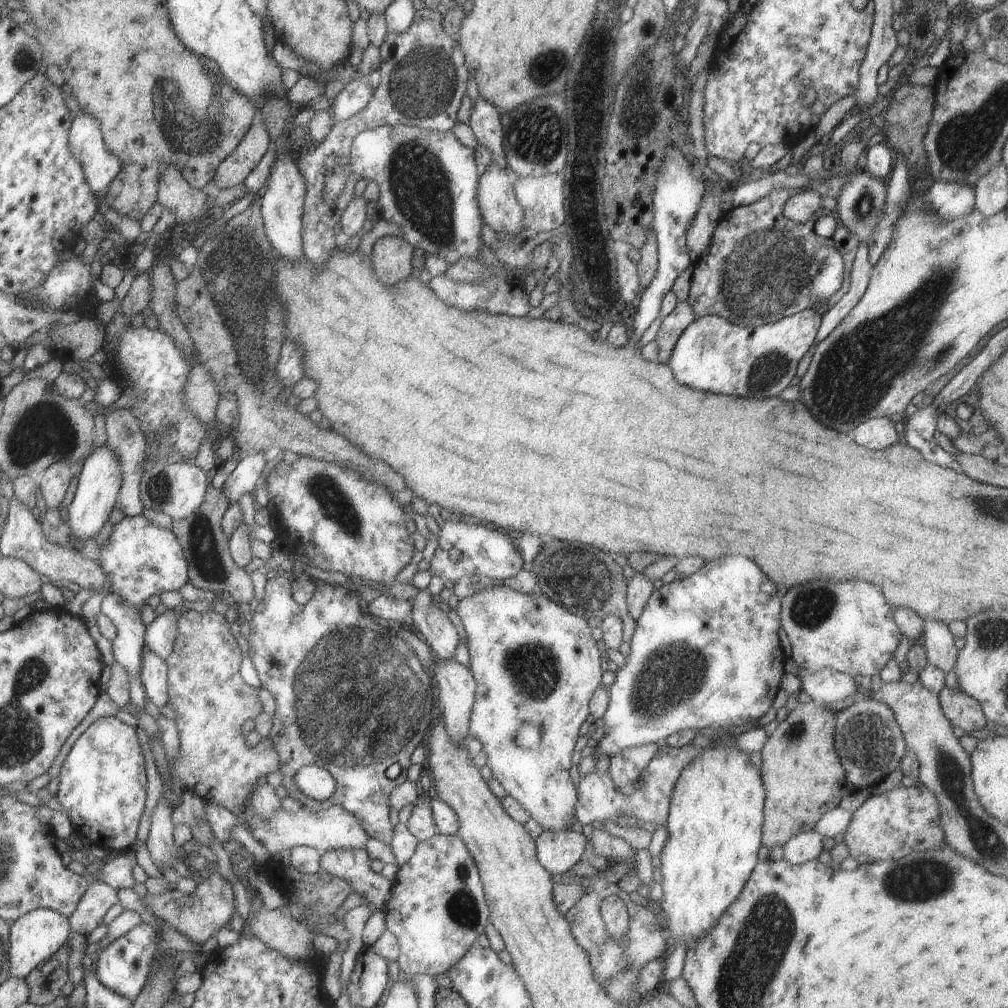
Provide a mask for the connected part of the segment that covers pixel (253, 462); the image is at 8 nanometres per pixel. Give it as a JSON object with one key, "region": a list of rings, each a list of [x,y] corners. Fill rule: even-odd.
{"region":[[[265,451],[239,455],[236,468],[222,486],[230,504],[236,504],[243,494],[254,493],[261,482],[266,464],[268,460]]]}

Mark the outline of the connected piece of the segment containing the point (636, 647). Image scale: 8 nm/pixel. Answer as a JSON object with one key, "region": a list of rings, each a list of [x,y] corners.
{"region":[[[728,556],[720,562],[708,562],[698,572],[687,576],[682,580],[675,580],[669,584],[663,584],[660,590],[654,590],[642,616],[638,618],[635,632],[633,634],[630,654],[625,657],[625,663],[619,666],[615,674],[614,683],[608,686],[610,700],[608,708],[604,712],[601,721],[604,722],[603,734],[598,736],[598,751],[596,753],[614,758],[620,750],[636,748],[647,744],[657,744],[658,740],[666,739],[671,734],[679,732],[692,733],[701,728],[730,728],[740,726],[746,722],[752,722],[762,718],[774,704],[774,698],[781,689],[781,680],[784,676],[784,665],[786,656],[780,644],[778,630],[781,627],[780,594],[778,586],[750,560],[744,556]]]}

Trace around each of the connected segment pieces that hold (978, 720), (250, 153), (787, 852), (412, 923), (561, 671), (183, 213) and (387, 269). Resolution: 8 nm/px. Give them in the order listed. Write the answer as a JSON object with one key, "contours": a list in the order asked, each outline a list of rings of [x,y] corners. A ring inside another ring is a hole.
{"contours":[[[[942,688],[939,701],[946,718],[966,734],[982,730],[988,724],[982,705],[959,688]]],[[[259,112],[256,114],[254,124],[234,149],[234,152],[222,160],[218,166],[213,178],[216,186],[219,189],[225,189],[242,184],[266,154],[270,141],[268,129]]],[[[816,831],[796,834],[783,846],[783,858],[793,865],[818,859],[824,850],[822,839],[823,836]]],[[[436,834],[428,840],[419,841],[413,856],[398,868],[393,880],[392,898],[385,910],[387,929],[396,936],[400,954],[397,960],[402,971],[410,974],[441,976],[468,952],[491,922],[489,906],[476,861],[460,836]]],[[[496,584],[493,587],[488,587],[472,596],[459,600],[458,605],[456,606],[456,612],[458,616],[460,616],[460,620],[467,632],[470,670],[473,672],[477,682],[474,706],[472,706],[472,712],[470,714],[470,726],[468,726],[468,734],[470,738],[480,740],[482,750],[486,752],[486,765],[492,770],[493,776],[500,781],[500,784],[502,784],[506,792],[508,792],[508,795],[518,800],[518,802],[530,812],[530,816],[542,826],[543,830],[560,832],[560,830],[570,829],[572,824],[577,821],[575,815],[577,791],[576,786],[574,786],[574,782],[572,782],[572,778],[570,777],[570,768],[572,768],[573,765],[572,754],[576,748],[580,726],[585,722],[586,718],[588,718],[588,714],[590,714],[589,702],[592,698],[592,694],[594,694],[596,688],[602,685],[601,680],[603,671],[600,668],[602,657],[598,644],[592,637],[592,626],[590,626],[587,619],[578,616],[578,614],[568,612],[568,608],[565,608],[557,601],[548,598],[542,592],[526,594],[505,587],[504,585],[498,586]],[[524,722],[532,722],[532,724],[536,724],[536,726],[540,728],[542,738],[540,738],[540,746],[538,746],[538,748],[522,748],[522,746],[516,744],[516,732],[518,732],[518,728],[520,728]]],[[[172,164],[166,166],[160,172],[158,188],[158,201],[164,209],[174,212],[176,223],[192,224],[205,218],[208,196],[202,189],[190,186],[188,180],[182,176],[180,168],[174,168]]],[[[382,236],[374,242],[371,254],[374,274],[386,286],[412,275],[414,248],[399,236]]]]}

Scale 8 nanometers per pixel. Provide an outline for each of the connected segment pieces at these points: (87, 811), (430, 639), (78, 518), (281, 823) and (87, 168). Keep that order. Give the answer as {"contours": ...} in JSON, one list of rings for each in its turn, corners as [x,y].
{"contours":[[[[115,716],[99,717],[92,722],[72,746],[59,774],[57,792],[58,802],[69,816],[75,832],[88,840],[93,846],[112,853],[127,852],[136,843],[138,826],[146,808],[146,758],[138,740],[136,727],[125,724]]],[[[424,588],[410,602],[413,630],[428,644],[431,651],[436,652],[436,658],[455,660],[460,637],[448,615],[438,606],[438,598],[432,596],[428,588]]],[[[106,443],[101,447],[94,448],[90,455],[87,456],[83,469],[79,476],[79,482],[75,497],[68,507],[68,522],[70,536],[76,542],[73,546],[75,549],[78,544],[84,544],[86,540],[94,538],[100,529],[108,521],[110,512],[114,510],[118,493],[122,488],[122,468],[118,462],[118,456],[112,452],[112,448]]],[[[334,805],[323,811],[310,812],[302,807],[298,812],[288,812],[282,807],[282,810],[276,810],[270,820],[260,818],[251,810],[245,811],[241,822],[251,832],[252,836],[260,842],[271,856],[276,852],[282,852],[284,848],[293,846],[312,847],[323,852],[327,850],[360,850],[366,846],[366,841],[370,838],[364,830],[364,824],[361,819],[348,812],[342,806]]],[[[80,112],[70,127],[68,144],[72,154],[80,160],[94,194],[103,195],[112,180],[120,174],[122,162],[106,148],[100,122],[94,116]]]]}

